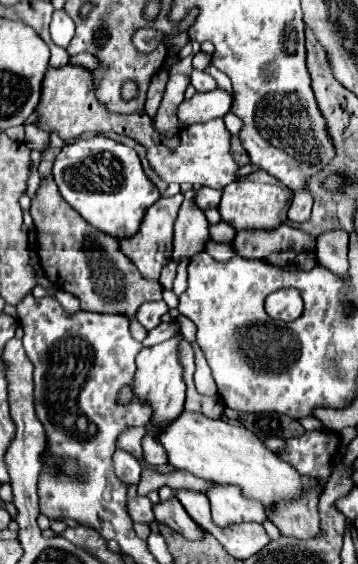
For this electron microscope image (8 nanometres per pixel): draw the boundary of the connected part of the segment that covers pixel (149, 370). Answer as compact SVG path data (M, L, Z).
M170 338L166 342L160 342L152 348L142 348L138 358L136 358L136 376L134 376L134 388L136 394L142 398L148 398L154 406L154 416L150 420L150 424L146 426L146 436L142 440L142 448L144 448L144 458L148 464L152 466L160 466L168 462L168 454L162 448L162 444L158 444L156 440L156 432L160 430L160 426L168 420L174 420L182 410L184 410L184 400L186 400L186 382L182 380L182 364L180 364L180 348L178 348L180 340L178 338Z

